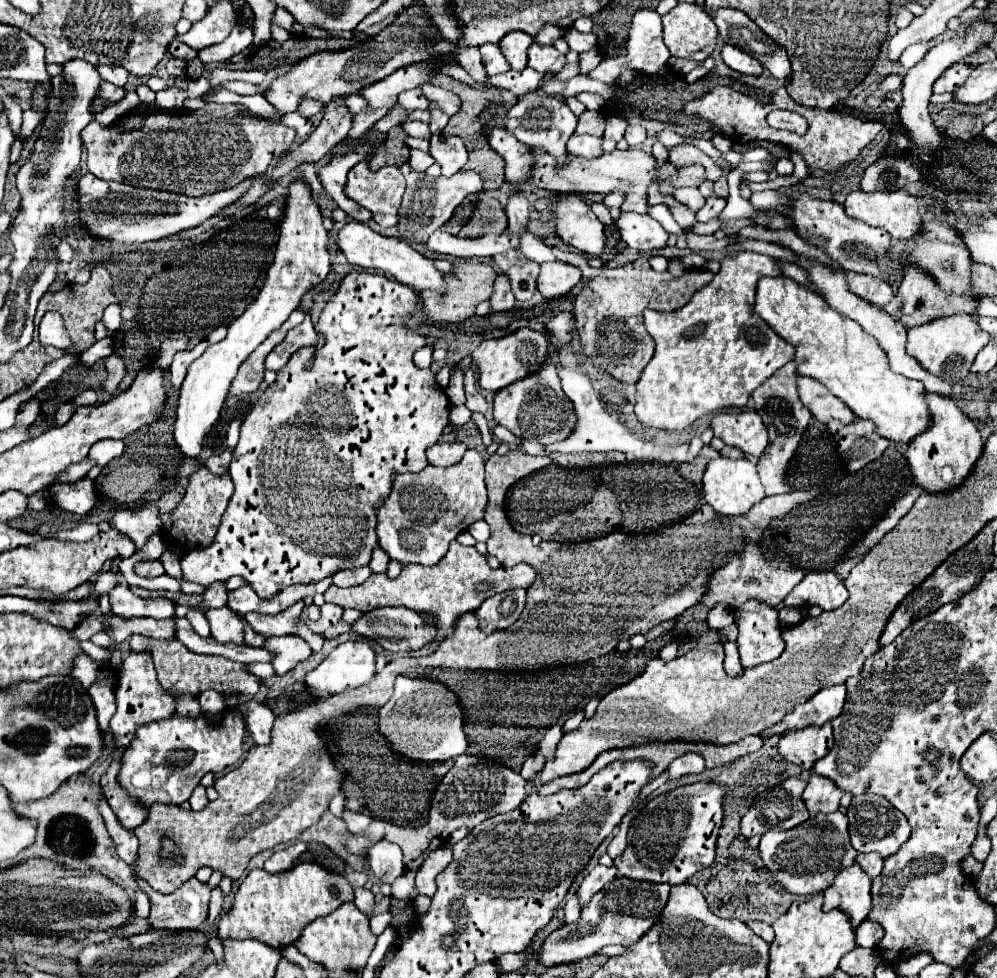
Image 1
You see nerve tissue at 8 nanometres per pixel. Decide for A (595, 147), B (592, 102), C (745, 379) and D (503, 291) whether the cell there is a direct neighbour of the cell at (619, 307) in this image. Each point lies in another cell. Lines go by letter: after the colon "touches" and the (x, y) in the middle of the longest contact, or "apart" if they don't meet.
A: apart
B: apart
C: touches (664, 311)
D: apart

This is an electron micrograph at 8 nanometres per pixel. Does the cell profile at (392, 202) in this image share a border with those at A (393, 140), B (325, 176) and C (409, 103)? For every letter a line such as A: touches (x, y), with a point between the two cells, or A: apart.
A: touches (381, 167)
B: touches (349, 196)
C: apart

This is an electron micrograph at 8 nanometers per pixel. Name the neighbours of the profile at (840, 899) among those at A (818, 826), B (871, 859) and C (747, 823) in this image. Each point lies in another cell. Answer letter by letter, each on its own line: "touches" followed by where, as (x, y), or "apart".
A: touches (836, 874)
B: touches (863, 869)
C: apart

